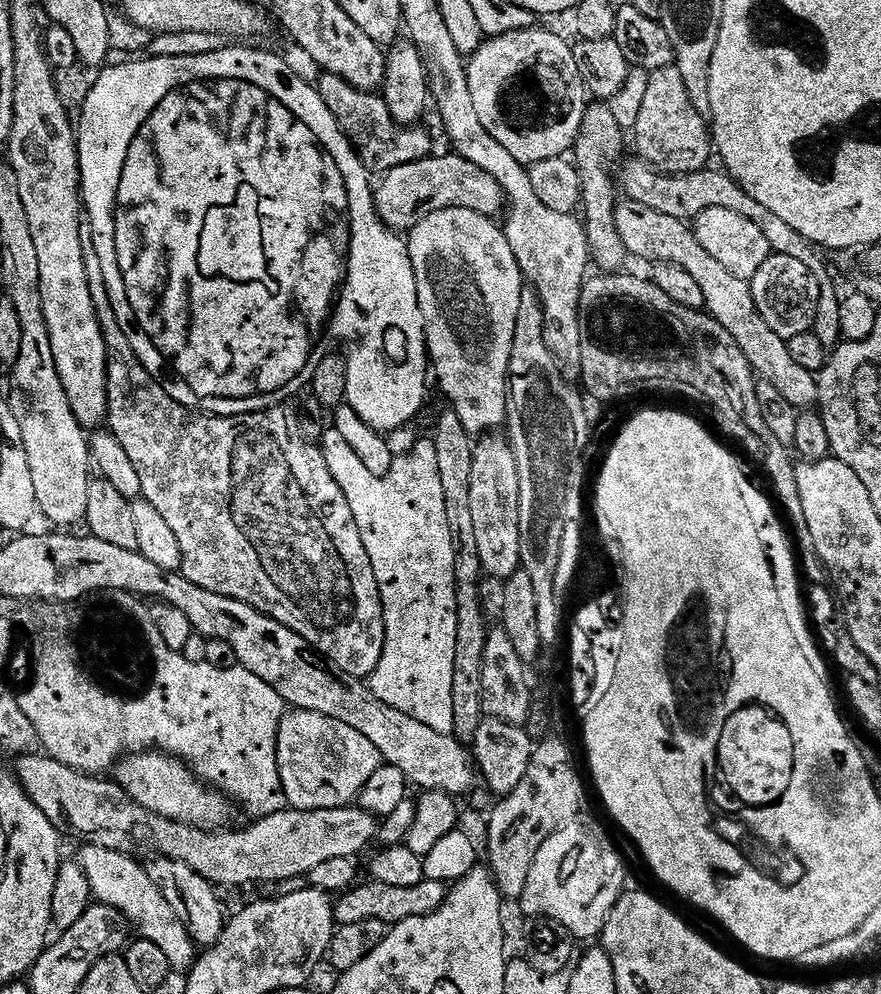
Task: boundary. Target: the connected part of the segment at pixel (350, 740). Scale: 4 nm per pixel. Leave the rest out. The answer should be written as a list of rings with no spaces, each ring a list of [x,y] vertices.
[[[301,708],[285,711],[282,722],[278,726],[276,761],[282,790],[288,799],[288,808],[298,811],[349,807],[353,802],[359,801],[360,791],[366,786],[366,782],[370,782],[370,778],[374,778],[374,774],[380,769],[382,763],[378,746],[374,746],[374,742],[370,742],[366,734],[358,734],[354,726],[338,718],[330,718],[326,714],[318,714],[314,710]]]

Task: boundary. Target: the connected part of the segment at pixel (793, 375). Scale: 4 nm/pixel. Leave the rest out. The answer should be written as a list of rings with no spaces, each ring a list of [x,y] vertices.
[[[622,200],[615,208],[615,228],[631,257],[650,260],[652,264],[674,263],[697,282],[705,298],[705,309],[738,343],[753,371],[775,385],[780,396],[795,408],[810,408],[816,404],[816,376],[795,362],[788,343],[766,324],[753,300],[749,281],[731,274],[715,261],[711,249],[704,248],[695,231],[685,222],[668,214],[661,214],[633,200]]]

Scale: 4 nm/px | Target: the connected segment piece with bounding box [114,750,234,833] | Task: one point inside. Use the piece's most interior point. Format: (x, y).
(165, 785)

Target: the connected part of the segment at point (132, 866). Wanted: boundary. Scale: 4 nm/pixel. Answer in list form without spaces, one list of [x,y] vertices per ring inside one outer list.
[[[89,844],[83,845],[82,847],[84,847],[84,848],[83,848],[80,856],[78,856],[78,863],[81,866],[82,871],[85,874],[85,876],[89,882],[91,897],[97,903],[111,907],[114,910],[116,910],[117,913],[120,913],[121,915],[123,915],[123,917],[124,917],[124,919],[126,919],[127,923],[133,929],[134,929],[134,927],[136,928],[136,930],[137,930],[136,934],[141,939],[153,942],[153,944],[158,946],[158,948],[160,950],[162,950],[162,954],[166,955],[167,961],[170,962],[173,971],[183,971],[183,972],[189,971],[191,969],[192,965],[196,962],[196,960],[198,958],[198,950],[197,950],[196,944],[195,944],[193,938],[191,937],[191,935],[186,930],[185,926],[183,926],[181,920],[178,918],[178,916],[176,916],[176,913],[174,913],[174,909],[171,908],[171,906],[168,904],[168,902],[166,902],[166,898],[164,898],[163,894],[161,894],[158,886],[156,886],[156,884],[154,884],[154,882],[152,882],[152,880],[147,872],[147,869],[142,864],[140,866],[136,862],[138,860],[129,854],[120,853],[118,851],[110,851],[109,849],[106,849],[104,847],[96,847],[96,846],[91,846]]]

